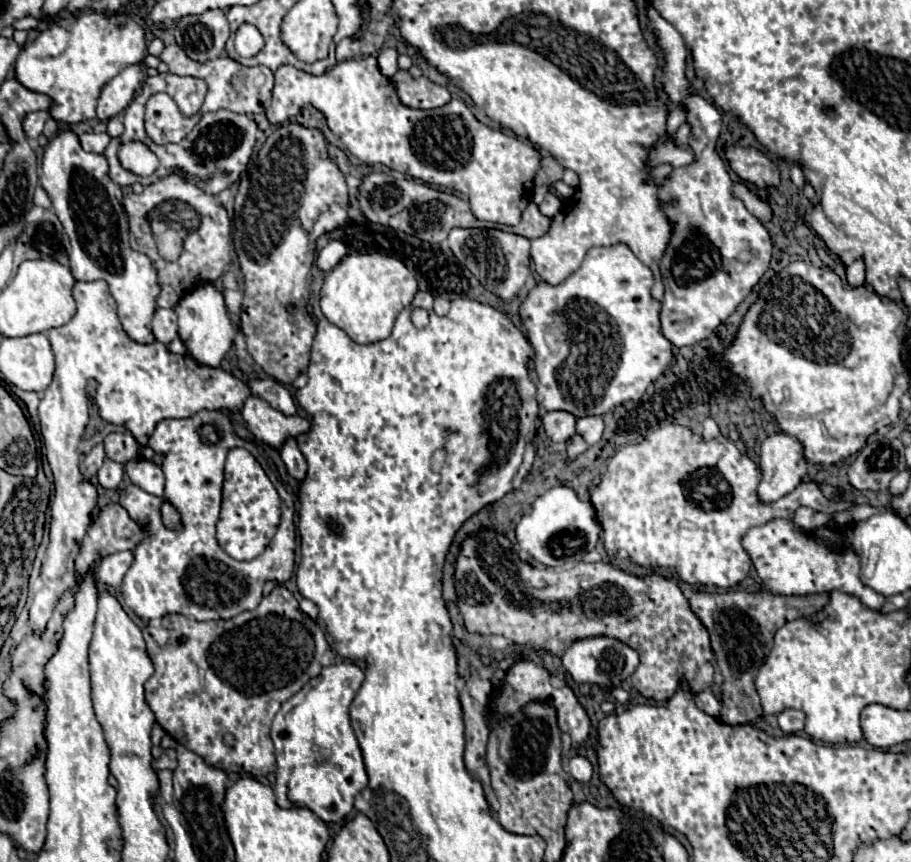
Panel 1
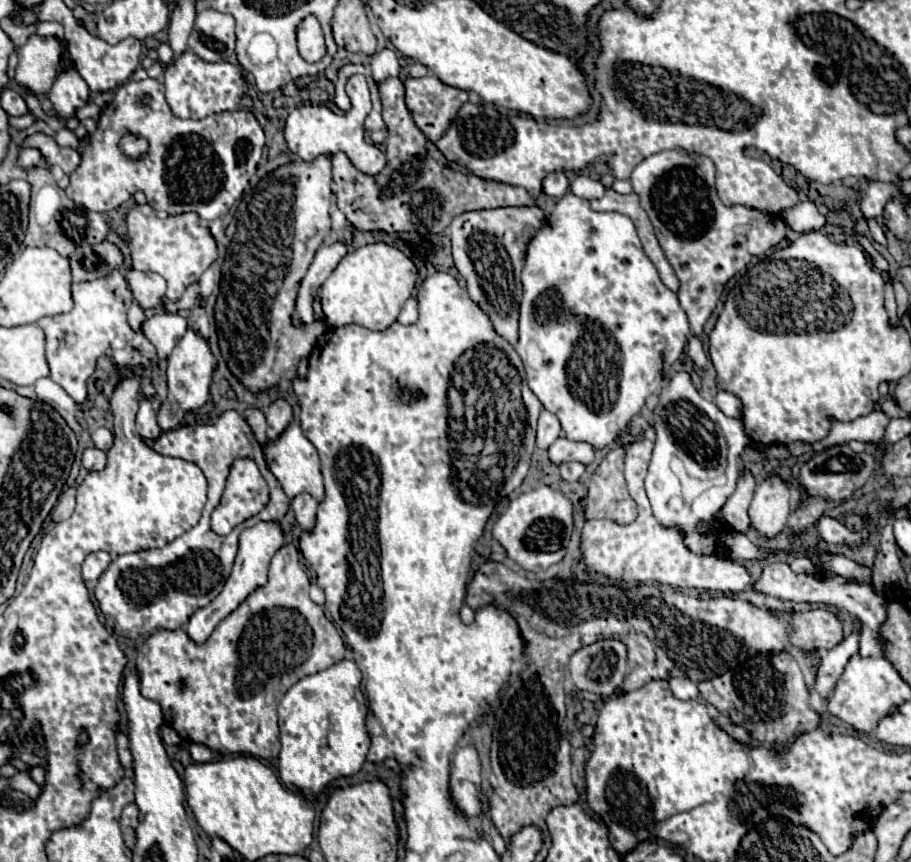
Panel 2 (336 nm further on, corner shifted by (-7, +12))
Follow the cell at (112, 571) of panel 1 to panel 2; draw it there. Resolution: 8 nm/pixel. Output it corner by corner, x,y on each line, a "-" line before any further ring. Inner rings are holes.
95,552
95,554
89,554
83,562
83,580
87,582
87,586
93,586
101,574
109,568
111,564
111,554
109,552

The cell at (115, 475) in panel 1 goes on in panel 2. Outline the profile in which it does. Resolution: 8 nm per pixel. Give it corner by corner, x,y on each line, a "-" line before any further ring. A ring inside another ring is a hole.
87,448
83,452
83,466
87,470
103,470
107,466
107,452
99,450
99,448

